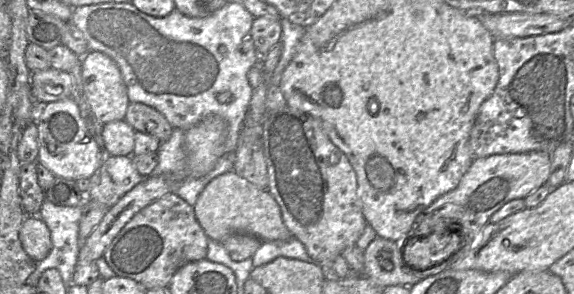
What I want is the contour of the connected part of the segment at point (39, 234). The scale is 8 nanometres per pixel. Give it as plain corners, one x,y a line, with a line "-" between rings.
26,216
19,238
23,249
35,262
46,258
52,247
50,230
39,216

